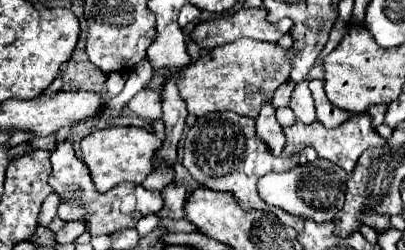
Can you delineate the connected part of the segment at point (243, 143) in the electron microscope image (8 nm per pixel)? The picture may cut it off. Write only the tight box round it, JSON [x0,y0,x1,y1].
[183,112,297,212]

